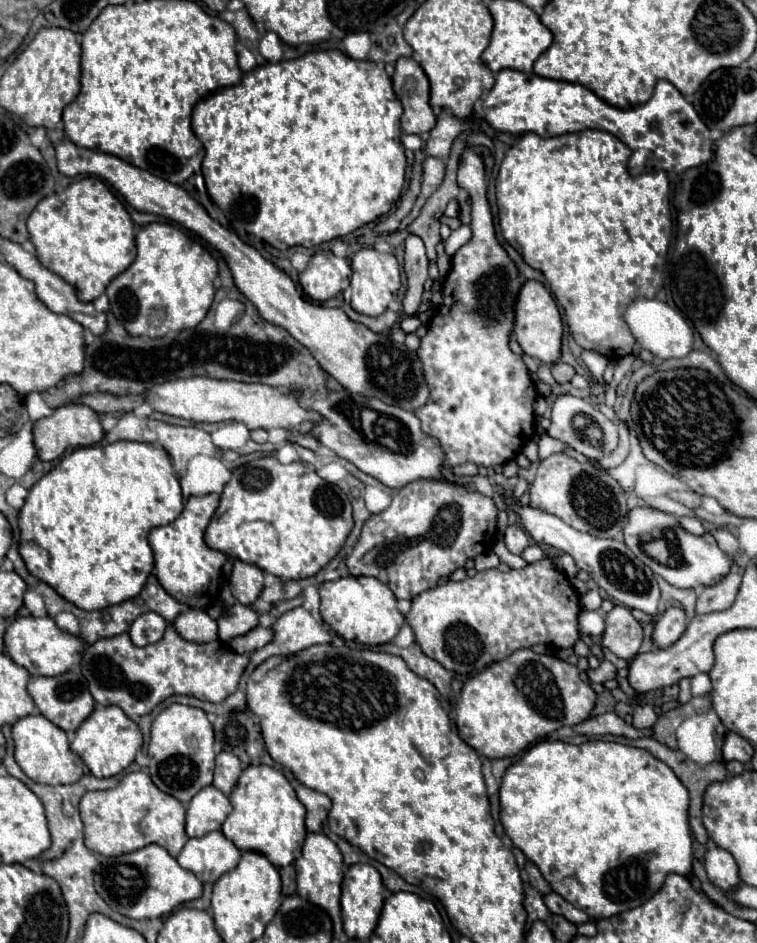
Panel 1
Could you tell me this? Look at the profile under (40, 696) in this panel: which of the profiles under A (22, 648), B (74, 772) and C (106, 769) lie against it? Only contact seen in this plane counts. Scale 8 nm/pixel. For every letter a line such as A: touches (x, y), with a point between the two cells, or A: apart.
A: touches (54, 675)
B: touches (53, 722)
C: touches (84, 719)

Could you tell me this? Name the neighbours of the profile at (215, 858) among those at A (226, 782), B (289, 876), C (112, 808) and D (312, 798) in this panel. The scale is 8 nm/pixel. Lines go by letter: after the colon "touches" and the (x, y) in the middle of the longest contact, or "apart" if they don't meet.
A: apart
B: apart
C: touches (182, 847)
D: apart

